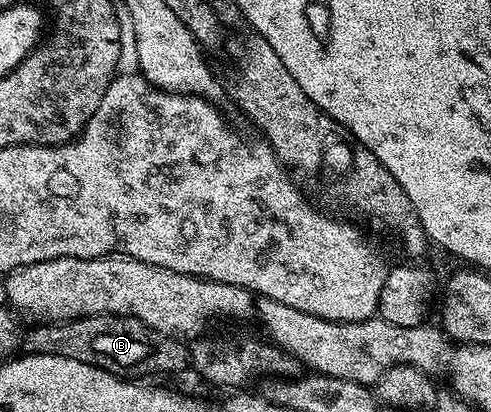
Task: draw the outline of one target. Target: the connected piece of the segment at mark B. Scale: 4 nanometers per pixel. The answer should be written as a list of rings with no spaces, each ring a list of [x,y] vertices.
[[[82,316],[79,320],[39,322],[24,331],[21,348],[27,354],[40,352],[73,358],[77,362],[92,364],[116,374],[135,374],[131,372],[137,371],[138,368],[143,372],[183,372],[189,368],[189,348],[182,339],[155,332],[149,326],[145,326],[145,322],[132,316]]]

